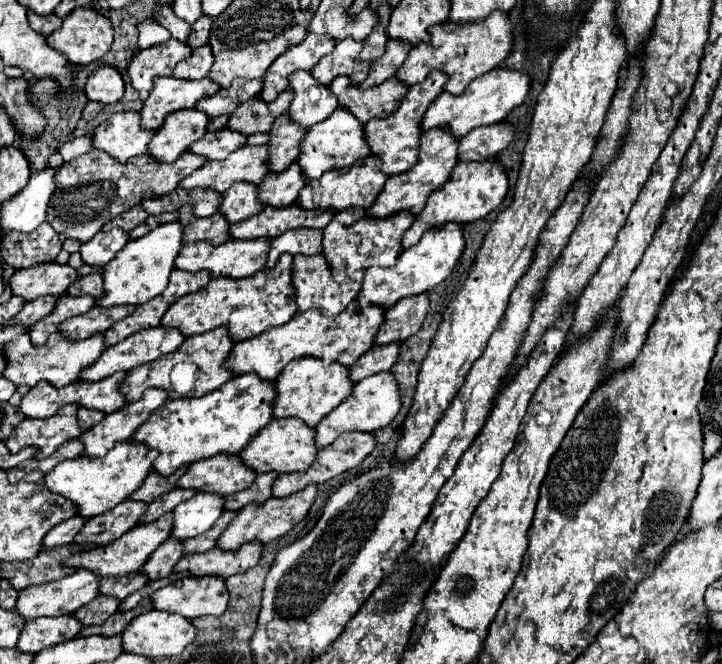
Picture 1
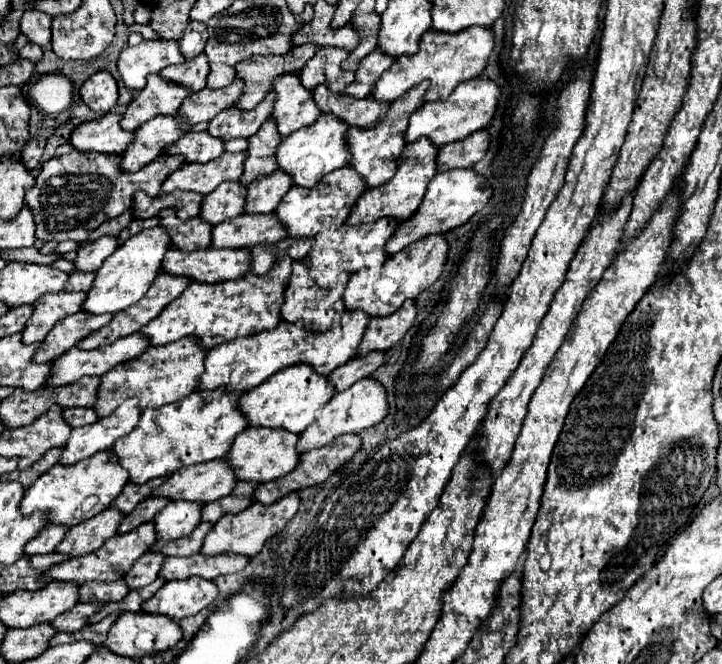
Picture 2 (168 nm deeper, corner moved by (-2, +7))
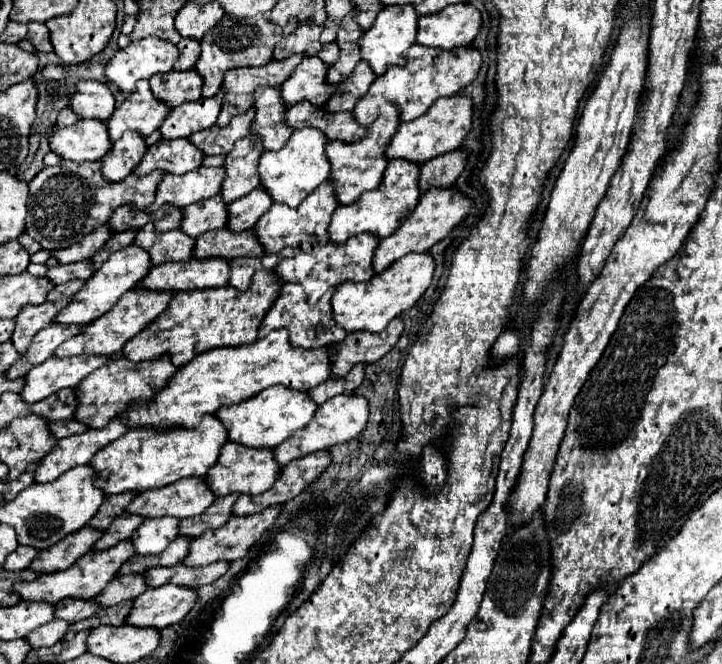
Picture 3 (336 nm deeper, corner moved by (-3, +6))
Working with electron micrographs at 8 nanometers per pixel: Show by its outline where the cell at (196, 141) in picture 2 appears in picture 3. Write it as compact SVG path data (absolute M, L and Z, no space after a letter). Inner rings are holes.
M159 140L153 144L133 174L149 174L153 170L163 170L167 174L185 174L199 168L203 162L201 154L189 146L189 140Z

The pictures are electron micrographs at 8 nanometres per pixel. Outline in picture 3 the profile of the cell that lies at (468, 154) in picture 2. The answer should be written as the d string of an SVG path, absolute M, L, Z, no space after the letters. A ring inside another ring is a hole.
M453 150L453 154L445 154L445 158L425 162L425 166L419 168L419 190L427 192L429 188L451 188L463 172L465 160L467 154L463 150Z

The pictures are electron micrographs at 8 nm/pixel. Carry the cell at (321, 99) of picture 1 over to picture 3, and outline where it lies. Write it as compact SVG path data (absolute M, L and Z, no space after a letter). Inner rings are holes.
M257 88L253 94L255 118L251 124L251 134L261 136L265 150L281 150L289 140L291 132L285 126L285 106L281 106L279 88Z

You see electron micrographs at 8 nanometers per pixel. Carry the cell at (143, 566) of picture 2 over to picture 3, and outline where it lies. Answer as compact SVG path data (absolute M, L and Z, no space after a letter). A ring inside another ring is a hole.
M141 574L113 578L105 586L105 590L95 596L95 602L101 608L109 608L109 606L115 606L115 604L125 602L125 600L135 600L139 594L145 592L145 588L147 586L145 586L145 580L141 578Z

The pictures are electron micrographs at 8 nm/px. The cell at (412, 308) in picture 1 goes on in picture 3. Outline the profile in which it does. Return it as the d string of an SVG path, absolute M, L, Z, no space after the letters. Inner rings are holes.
M395 318L381 334L347 334L347 338L331 350L331 378L345 376L355 364L377 362L397 344L401 332L403 322Z

